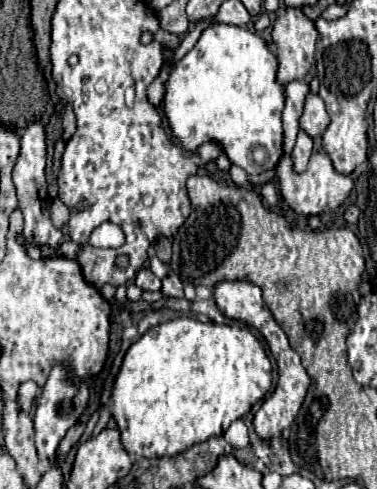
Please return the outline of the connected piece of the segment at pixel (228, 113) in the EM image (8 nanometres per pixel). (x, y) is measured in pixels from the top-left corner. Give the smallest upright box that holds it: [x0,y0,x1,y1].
[163,24,285,174]

